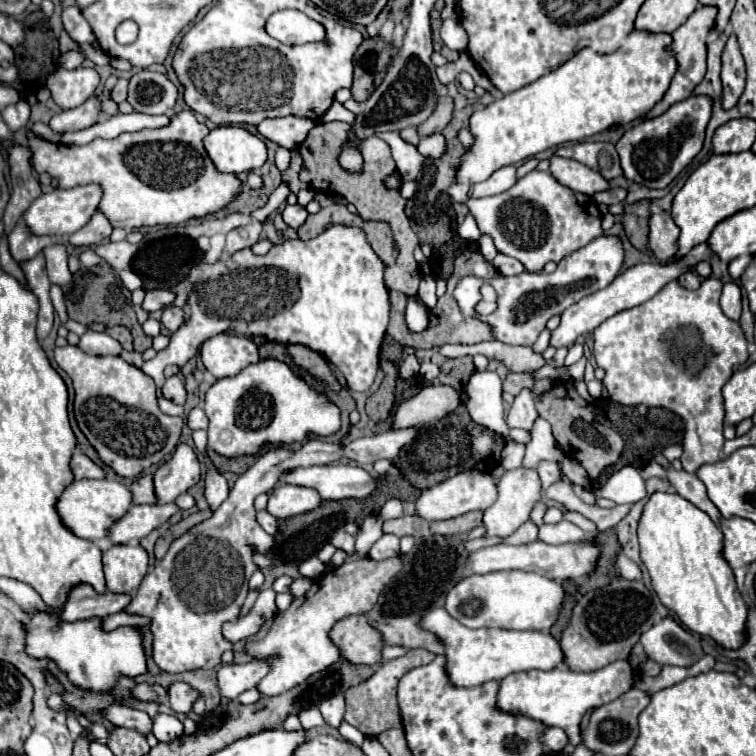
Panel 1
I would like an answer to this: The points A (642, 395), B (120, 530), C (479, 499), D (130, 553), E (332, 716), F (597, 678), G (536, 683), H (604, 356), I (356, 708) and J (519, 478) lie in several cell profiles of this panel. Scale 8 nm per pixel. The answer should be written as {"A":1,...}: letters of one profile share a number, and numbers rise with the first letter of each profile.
{"A":1,"B":2,"C":3,"D":4,"E":5,"F":6,"G":6,"H":1,"I":7,"J":8}

